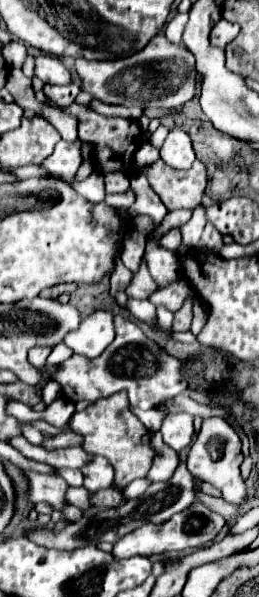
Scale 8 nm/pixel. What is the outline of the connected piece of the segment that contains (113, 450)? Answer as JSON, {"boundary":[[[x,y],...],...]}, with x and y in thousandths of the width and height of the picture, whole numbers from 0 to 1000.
{"boundary":[[[479,655],[378,668],[371,675],[340,678],[324,688],[293,688],[278,695],[270,715],[324,729],[324,742],[317,742],[324,755],[402,762],[432,776],[448,789],[440,809],[456,819],[463,816],[479,819],[517,802],[564,799],[564,792],[579,789],[587,765],[595,765],[595,755],[579,749],[579,722],[502,688],[494,662],[479,662]]]}

